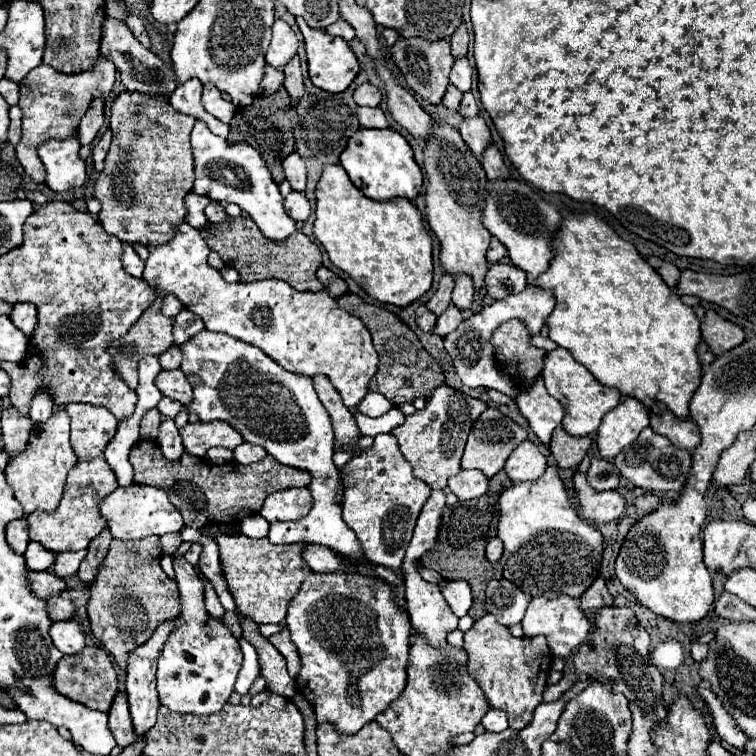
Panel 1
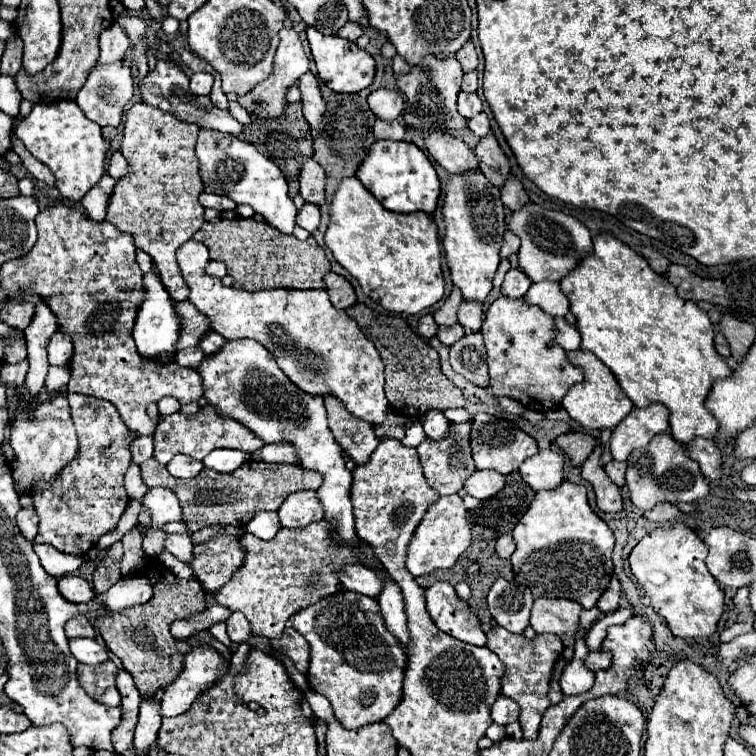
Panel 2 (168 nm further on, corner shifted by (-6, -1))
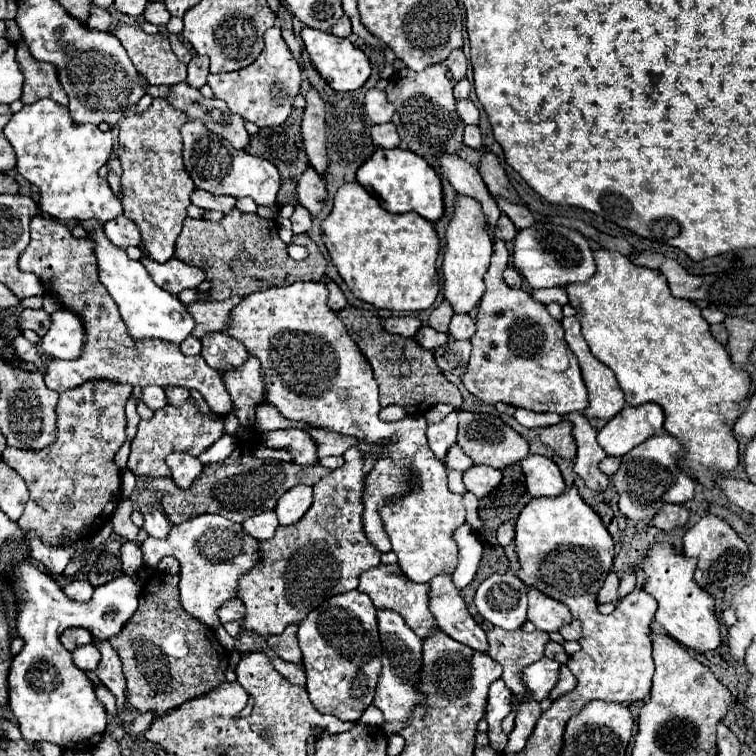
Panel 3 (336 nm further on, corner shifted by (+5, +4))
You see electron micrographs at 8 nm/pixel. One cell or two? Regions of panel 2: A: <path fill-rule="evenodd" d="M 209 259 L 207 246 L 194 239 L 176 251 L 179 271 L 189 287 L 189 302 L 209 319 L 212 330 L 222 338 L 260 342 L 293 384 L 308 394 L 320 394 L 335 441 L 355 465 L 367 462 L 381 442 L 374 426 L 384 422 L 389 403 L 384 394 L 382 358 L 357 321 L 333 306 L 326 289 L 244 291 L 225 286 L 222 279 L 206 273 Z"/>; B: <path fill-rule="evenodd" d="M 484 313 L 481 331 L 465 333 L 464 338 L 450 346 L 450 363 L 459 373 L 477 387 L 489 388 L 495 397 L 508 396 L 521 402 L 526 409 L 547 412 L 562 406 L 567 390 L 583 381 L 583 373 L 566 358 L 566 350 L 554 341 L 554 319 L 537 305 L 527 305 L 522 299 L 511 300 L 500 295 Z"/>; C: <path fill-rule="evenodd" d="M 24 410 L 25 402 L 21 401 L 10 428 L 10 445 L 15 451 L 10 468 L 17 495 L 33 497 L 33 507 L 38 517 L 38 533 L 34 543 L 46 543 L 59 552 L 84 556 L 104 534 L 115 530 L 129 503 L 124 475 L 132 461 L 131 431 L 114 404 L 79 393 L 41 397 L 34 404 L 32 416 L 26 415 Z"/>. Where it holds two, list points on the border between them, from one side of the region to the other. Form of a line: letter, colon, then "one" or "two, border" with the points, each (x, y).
A: two, border (323, 396), (325, 393), (329, 393), (337, 397), (353, 416), (367, 421), (373, 427)
B: two, border (481, 331), (486, 353), (489, 387)
C: two, border (65, 394), (70, 418), (77, 436), (76, 454), (51, 482), (38, 482), (30, 494)

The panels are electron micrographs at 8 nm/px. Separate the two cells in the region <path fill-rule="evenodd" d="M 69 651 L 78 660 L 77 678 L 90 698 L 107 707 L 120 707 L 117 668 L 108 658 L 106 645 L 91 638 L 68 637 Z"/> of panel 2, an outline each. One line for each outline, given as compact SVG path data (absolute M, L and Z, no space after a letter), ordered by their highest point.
M68 637L68 645L78 663L96 666L108 661L106 645L100 645L95 639Z
M109 660L96 666L78 663L77 678L90 698L107 707L120 707L120 692L116 685L119 670Z

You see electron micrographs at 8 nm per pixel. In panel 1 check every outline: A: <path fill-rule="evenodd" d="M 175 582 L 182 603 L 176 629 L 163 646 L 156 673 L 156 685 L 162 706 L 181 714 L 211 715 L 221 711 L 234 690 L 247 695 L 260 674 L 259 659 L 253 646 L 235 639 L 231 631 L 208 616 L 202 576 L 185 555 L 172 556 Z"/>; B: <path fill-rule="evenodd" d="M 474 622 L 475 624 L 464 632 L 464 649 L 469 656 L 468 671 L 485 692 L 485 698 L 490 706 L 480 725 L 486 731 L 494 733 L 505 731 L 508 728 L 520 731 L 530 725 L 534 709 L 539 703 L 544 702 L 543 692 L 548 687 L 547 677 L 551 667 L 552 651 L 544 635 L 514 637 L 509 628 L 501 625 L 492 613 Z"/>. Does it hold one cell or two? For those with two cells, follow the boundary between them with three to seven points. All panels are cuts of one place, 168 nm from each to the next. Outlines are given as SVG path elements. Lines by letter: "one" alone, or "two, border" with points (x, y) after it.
A: two, border (239, 640), (243, 660), (233, 684), (234, 689)
B: two, border (490, 707), (501, 708), (506, 713), (509, 727)

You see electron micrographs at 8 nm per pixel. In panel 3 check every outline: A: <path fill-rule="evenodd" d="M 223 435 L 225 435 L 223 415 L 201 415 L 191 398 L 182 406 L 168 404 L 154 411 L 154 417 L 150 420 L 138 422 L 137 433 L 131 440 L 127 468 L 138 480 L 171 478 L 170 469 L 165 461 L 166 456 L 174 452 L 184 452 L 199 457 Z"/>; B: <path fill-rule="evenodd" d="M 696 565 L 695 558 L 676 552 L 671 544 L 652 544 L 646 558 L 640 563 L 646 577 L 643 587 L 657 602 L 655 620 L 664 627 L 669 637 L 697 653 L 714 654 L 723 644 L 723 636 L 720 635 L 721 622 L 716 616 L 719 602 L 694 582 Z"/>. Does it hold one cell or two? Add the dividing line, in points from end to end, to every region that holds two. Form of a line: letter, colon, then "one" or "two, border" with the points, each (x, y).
A: one
B: one

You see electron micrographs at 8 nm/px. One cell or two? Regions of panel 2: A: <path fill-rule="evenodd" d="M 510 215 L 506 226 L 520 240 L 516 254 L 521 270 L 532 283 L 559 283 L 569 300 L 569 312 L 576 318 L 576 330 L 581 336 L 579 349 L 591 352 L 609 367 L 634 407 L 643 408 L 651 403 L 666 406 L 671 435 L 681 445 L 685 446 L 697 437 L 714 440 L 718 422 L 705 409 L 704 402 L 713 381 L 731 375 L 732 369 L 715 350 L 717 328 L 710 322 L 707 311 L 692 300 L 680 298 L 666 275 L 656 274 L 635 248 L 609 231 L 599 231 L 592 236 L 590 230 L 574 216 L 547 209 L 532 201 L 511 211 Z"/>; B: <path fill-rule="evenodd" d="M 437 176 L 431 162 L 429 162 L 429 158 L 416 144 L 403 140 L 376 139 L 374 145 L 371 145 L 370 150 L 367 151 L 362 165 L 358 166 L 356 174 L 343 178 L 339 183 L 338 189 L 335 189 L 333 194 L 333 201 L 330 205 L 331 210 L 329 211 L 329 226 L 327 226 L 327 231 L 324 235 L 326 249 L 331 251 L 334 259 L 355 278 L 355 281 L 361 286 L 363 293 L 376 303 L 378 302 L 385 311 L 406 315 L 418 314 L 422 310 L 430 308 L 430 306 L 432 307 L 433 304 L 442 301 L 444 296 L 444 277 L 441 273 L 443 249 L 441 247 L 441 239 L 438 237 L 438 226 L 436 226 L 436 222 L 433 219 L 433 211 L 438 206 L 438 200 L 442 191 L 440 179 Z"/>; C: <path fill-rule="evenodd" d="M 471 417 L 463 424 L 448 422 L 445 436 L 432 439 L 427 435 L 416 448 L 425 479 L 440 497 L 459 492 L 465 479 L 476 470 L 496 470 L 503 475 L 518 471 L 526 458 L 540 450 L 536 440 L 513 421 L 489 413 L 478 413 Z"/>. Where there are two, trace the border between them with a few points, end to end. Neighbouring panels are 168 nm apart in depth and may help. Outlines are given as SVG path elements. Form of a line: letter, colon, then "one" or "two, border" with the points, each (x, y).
A: two, border (592, 236), (591, 248), (559, 282)
B: two, border (354, 174), (360, 183), (385, 208), (400, 212), (422, 210), (432, 216)
C: two, border (472, 419), (469, 447), (476, 469)

